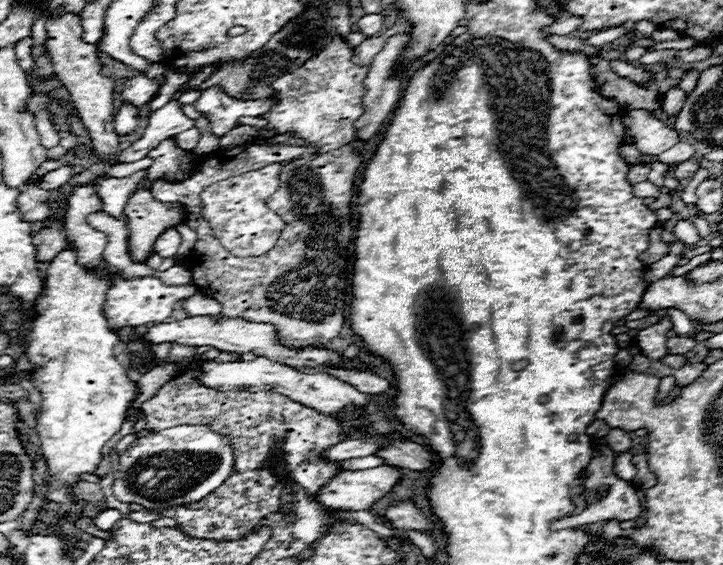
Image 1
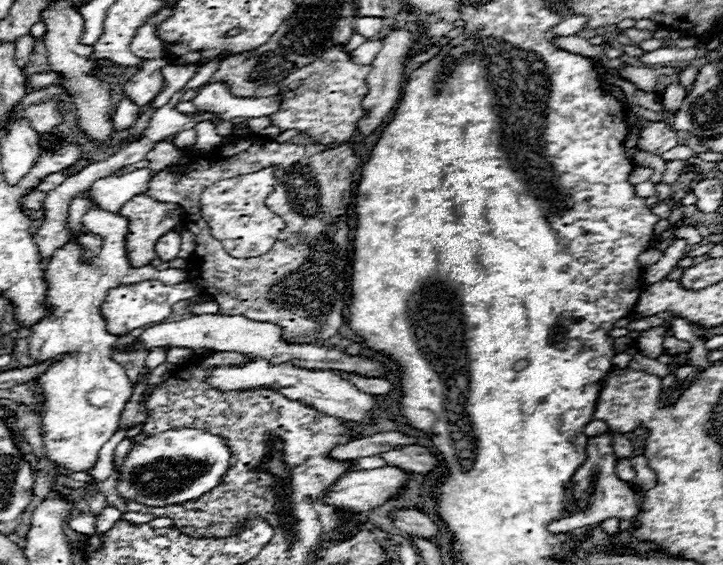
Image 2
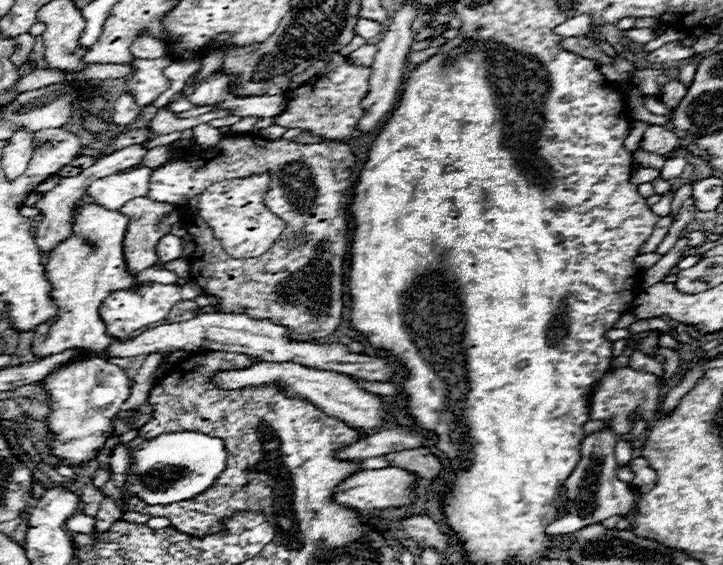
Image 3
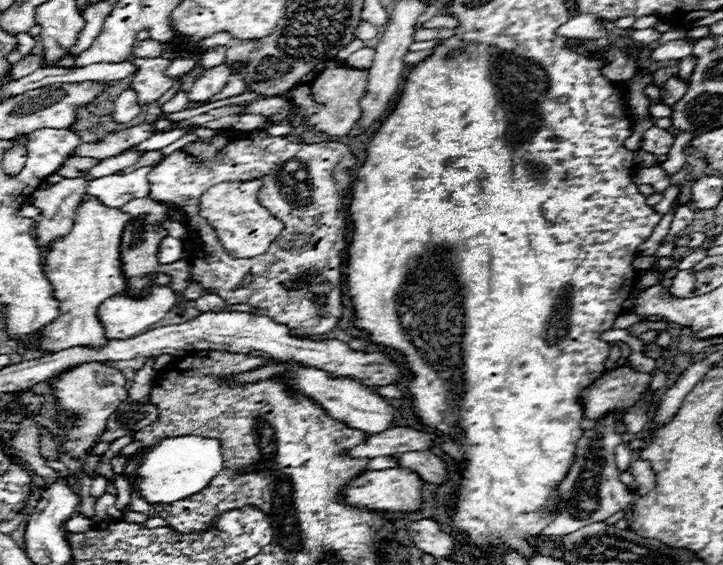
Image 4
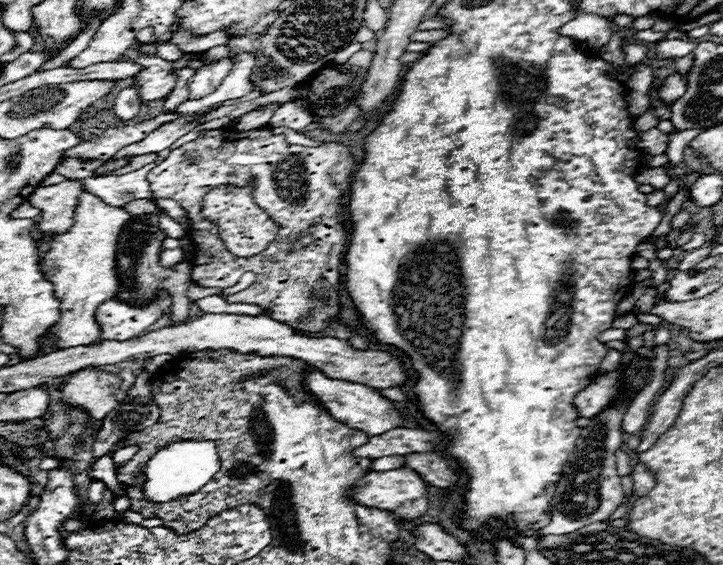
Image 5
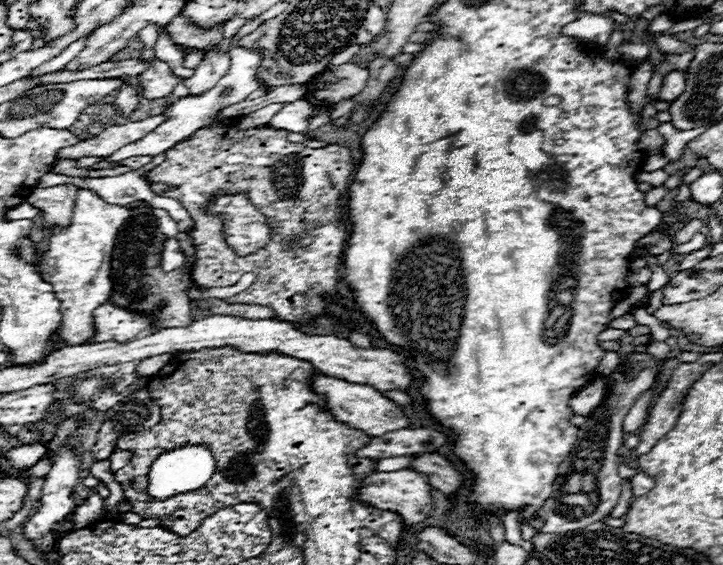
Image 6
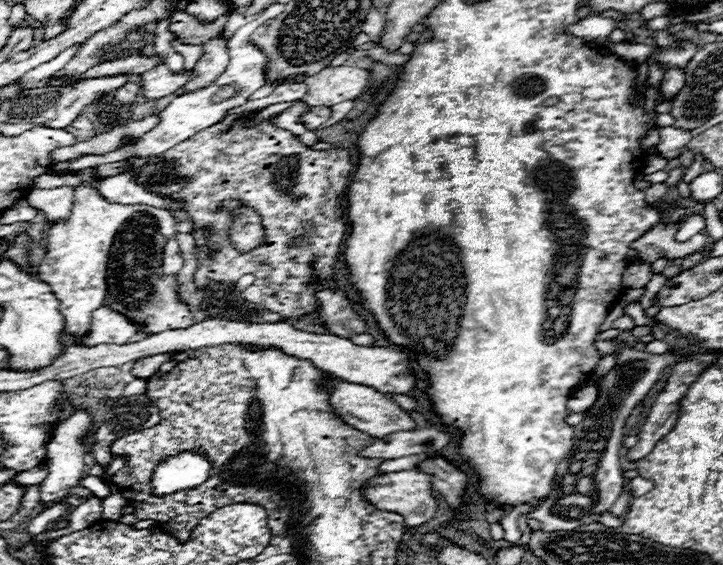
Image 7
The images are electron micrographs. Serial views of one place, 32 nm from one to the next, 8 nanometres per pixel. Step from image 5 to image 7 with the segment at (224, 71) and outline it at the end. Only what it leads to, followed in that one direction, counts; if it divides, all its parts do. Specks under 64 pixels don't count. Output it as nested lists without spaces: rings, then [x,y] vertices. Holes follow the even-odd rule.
[[[216,38],[216,40],[210,40],[208,44],[204,44],[202,58],[194,68],[196,78],[186,84],[188,92],[210,86],[226,70],[228,62],[230,62],[230,58],[228,58],[228,50],[224,46],[224,38]]]

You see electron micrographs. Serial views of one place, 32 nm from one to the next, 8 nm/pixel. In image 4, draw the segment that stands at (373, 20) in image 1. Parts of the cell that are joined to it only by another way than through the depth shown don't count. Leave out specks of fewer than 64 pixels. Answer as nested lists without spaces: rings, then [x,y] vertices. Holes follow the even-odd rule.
[[[362,20],[360,26],[358,26],[358,30],[356,30],[356,36],[362,38],[362,40],[370,40],[370,38],[374,38],[378,32],[380,32],[380,28],[376,28],[374,24]]]

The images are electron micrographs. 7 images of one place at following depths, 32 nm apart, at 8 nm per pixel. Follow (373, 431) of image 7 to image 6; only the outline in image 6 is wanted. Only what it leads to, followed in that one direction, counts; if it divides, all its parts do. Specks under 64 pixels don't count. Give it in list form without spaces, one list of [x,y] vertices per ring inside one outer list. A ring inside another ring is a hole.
[[[316,372],[312,376],[312,390],[324,396],[324,402],[336,420],[348,424],[350,428],[368,432],[368,436],[382,436],[384,432],[392,432],[396,428],[408,428],[410,424],[410,420],[402,414],[402,410],[392,400],[382,396],[378,390],[374,390],[372,386],[350,384],[346,380],[330,378],[330,376]]]

